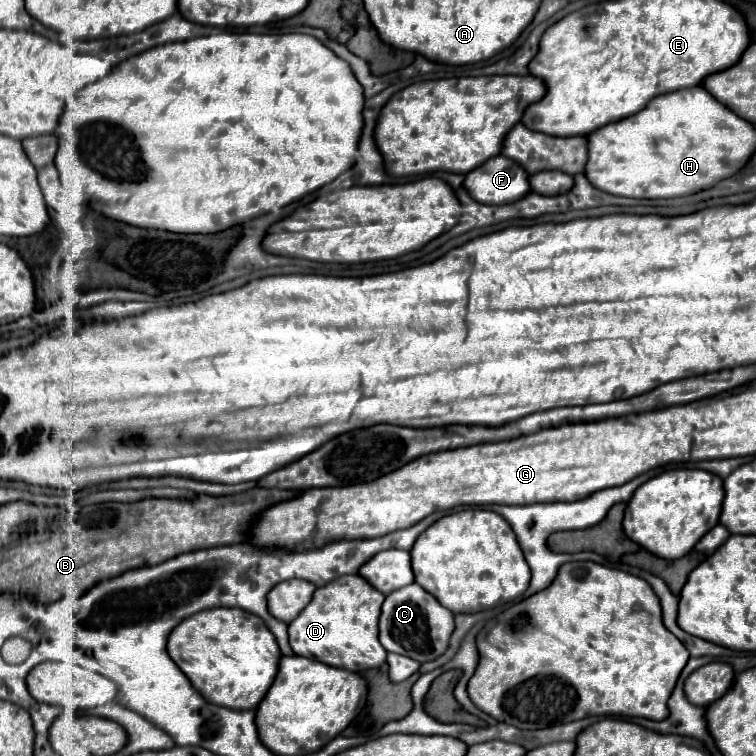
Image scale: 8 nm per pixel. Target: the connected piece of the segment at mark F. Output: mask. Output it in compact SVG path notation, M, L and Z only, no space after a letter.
M496 156L496 160L488 160L484 168L468 172L462 186L480 204L510 204L530 192L524 168L506 156Z

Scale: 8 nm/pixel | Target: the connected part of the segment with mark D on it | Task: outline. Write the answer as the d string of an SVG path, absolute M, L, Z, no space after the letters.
M338 576L316 588L310 604L290 622L290 648L298 656L316 658L328 666L362 672L380 668L386 662L386 650L378 642L378 616L384 594L376 592L362 576Z

